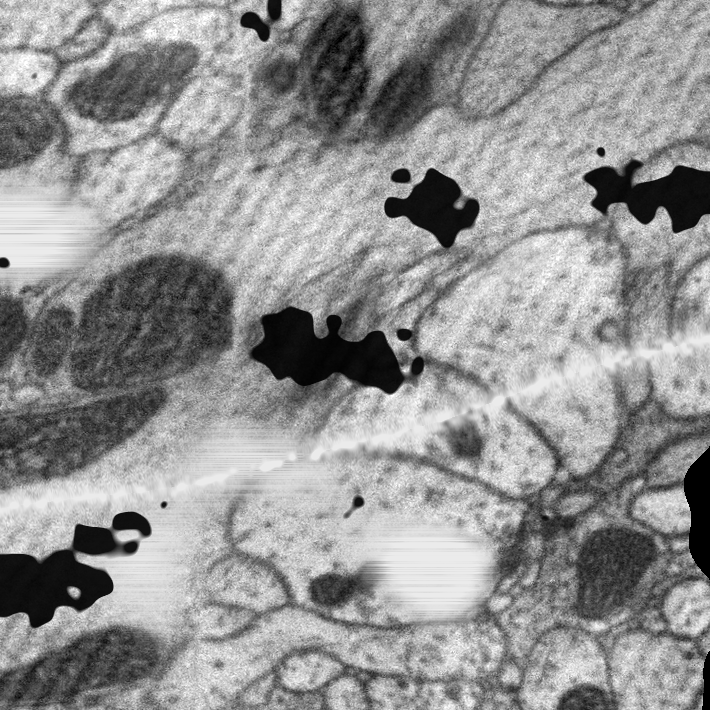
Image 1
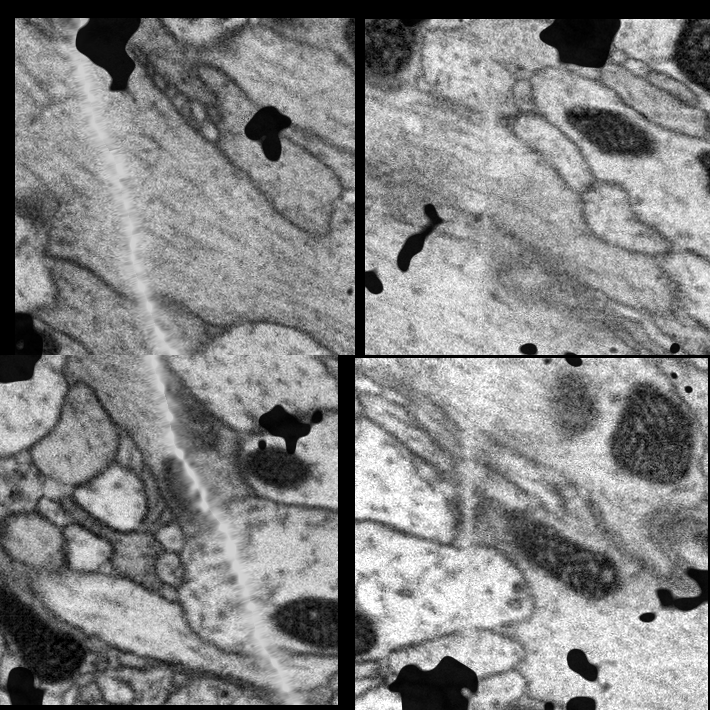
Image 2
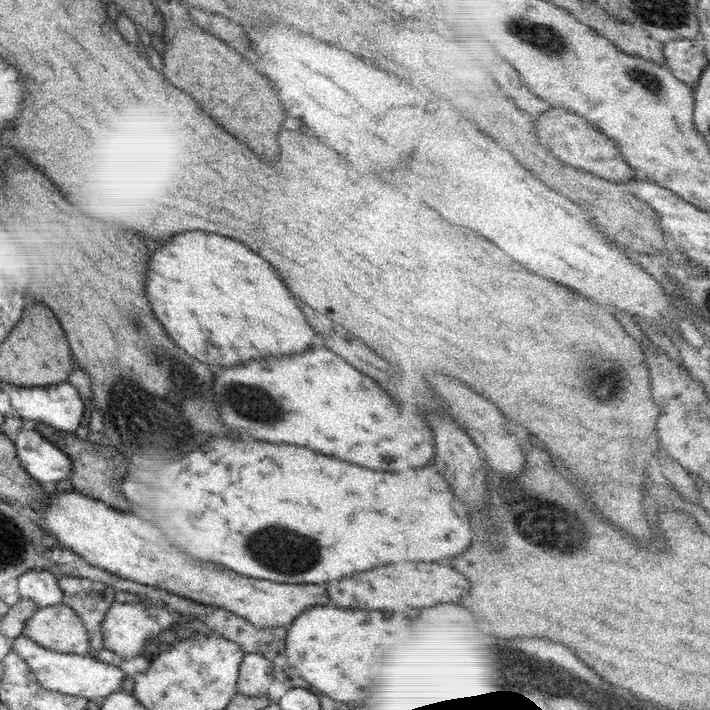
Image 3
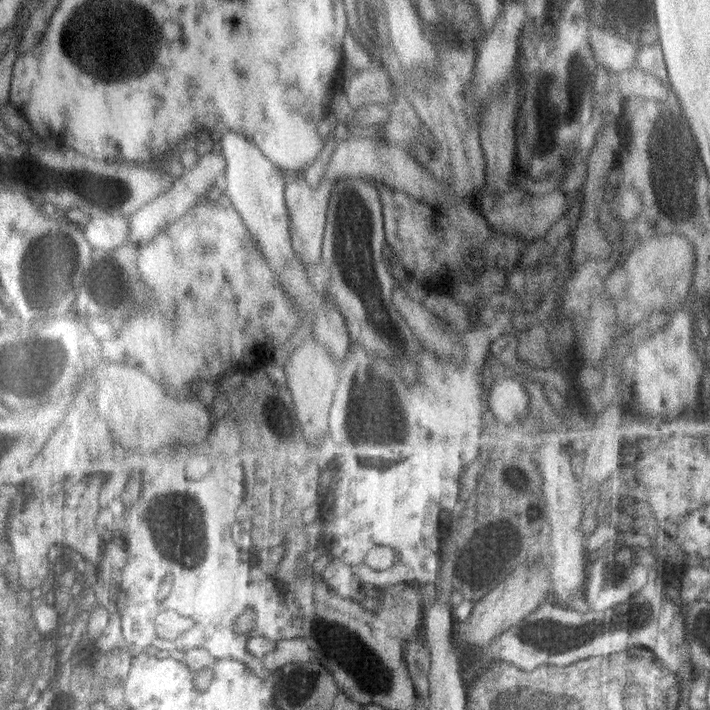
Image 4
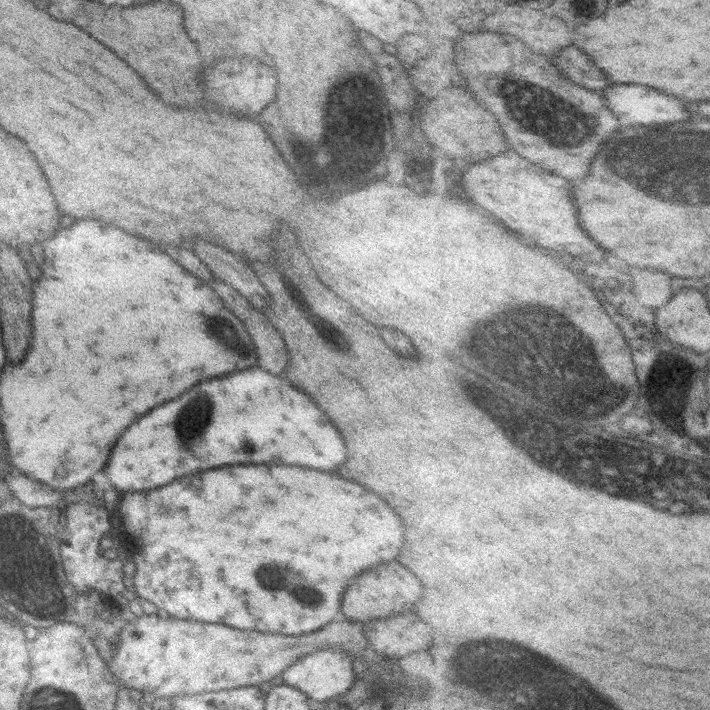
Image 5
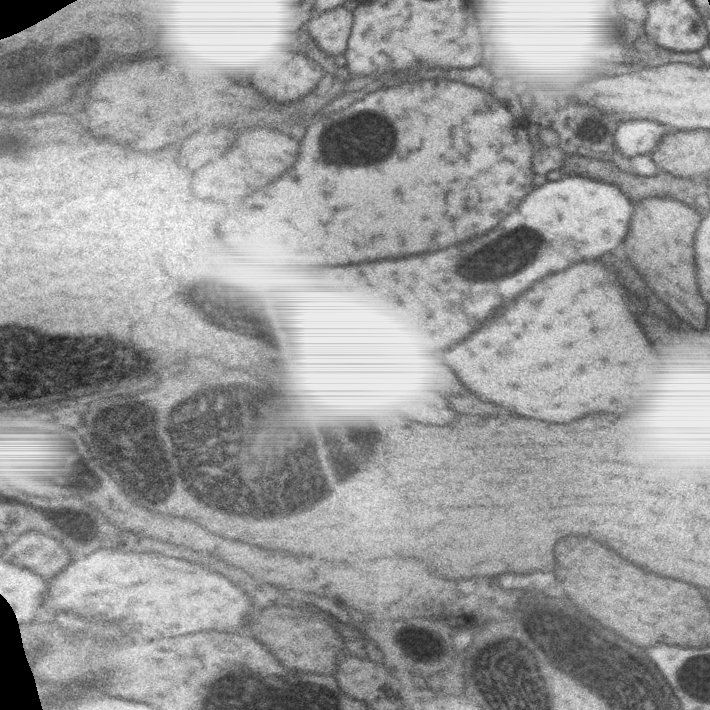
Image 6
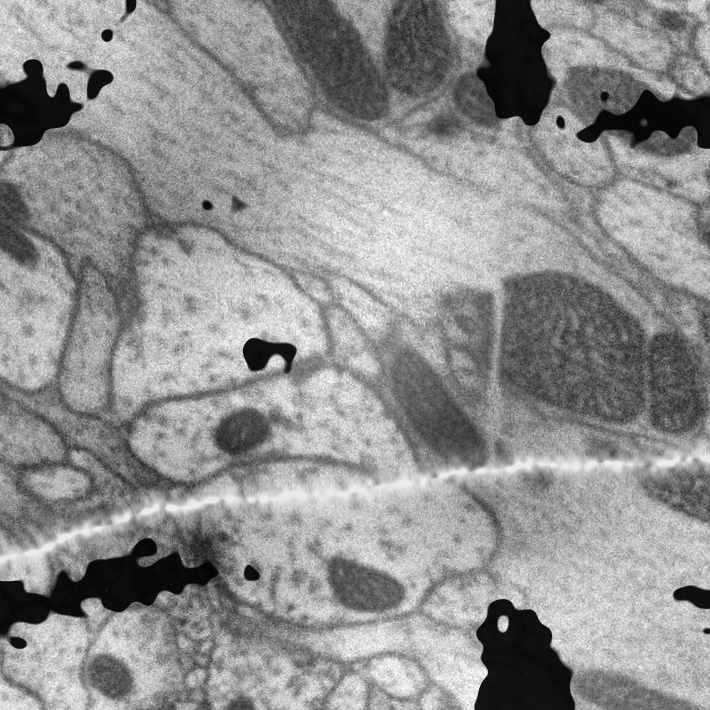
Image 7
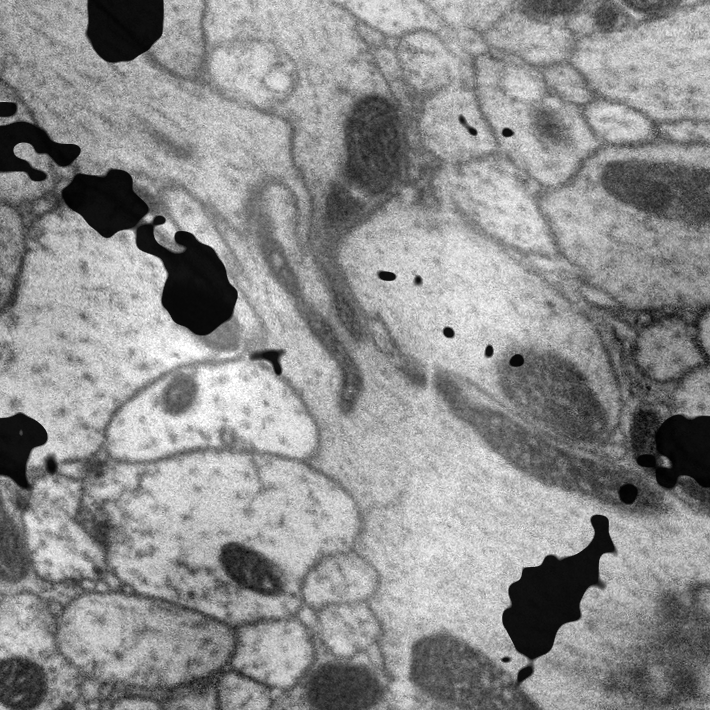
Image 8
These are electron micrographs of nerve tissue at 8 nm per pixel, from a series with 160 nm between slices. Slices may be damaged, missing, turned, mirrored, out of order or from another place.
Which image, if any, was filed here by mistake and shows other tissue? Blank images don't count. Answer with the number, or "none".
4

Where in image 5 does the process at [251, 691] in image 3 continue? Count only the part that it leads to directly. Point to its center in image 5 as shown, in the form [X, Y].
[285, 709]

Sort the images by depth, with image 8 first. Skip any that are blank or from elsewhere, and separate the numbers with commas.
8, 5, 1, 7, 6, 2, 3

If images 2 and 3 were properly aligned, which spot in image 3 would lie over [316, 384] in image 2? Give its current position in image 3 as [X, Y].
[274, 314]

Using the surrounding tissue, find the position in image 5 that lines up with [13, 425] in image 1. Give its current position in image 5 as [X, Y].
[655, 460]

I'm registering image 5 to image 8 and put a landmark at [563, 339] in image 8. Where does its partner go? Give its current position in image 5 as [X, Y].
[568, 320]

